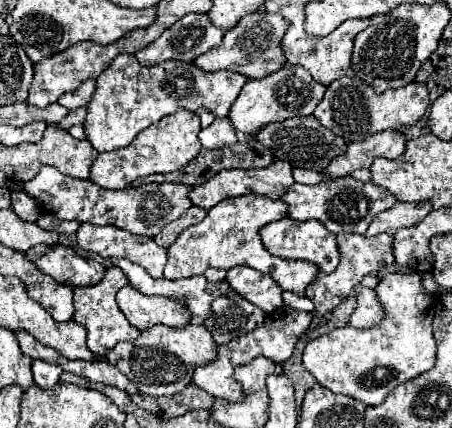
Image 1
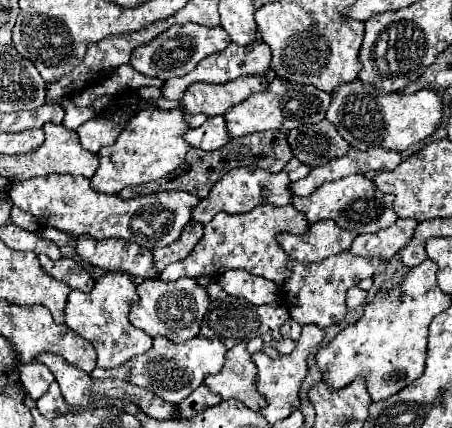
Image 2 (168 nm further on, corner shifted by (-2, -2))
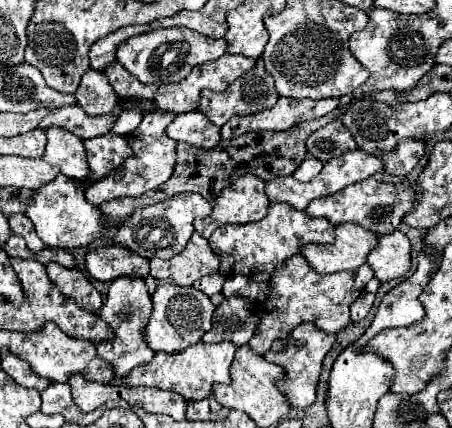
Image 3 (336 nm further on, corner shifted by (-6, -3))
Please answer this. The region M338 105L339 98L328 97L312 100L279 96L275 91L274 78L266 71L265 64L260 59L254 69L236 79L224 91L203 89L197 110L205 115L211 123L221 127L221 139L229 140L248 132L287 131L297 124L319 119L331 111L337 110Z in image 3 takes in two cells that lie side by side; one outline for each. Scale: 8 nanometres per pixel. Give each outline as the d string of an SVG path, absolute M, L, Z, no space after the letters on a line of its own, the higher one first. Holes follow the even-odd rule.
M260 59L254 69L251 69L251 71L242 75L242 77L236 79L224 91L216 92L210 89L203 89L197 110L205 115L211 123L215 123L222 128L232 116L250 115L258 111L263 111L263 109L274 107L276 102L278 102L278 96L277 91L275 91L274 78L266 71L265 64Z
M278 96L278 102L274 107L250 115L232 116L220 128L220 138L235 139L248 132L257 131L287 131L297 124L319 119L337 110L338 105L339 98L312 100Z

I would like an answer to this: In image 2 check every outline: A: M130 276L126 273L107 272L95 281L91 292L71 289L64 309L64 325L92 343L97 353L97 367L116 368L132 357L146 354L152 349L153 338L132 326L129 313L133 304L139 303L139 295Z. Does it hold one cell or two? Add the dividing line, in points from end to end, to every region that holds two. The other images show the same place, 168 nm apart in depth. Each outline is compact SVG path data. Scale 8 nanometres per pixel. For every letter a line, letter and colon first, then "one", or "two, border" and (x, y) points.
A: one

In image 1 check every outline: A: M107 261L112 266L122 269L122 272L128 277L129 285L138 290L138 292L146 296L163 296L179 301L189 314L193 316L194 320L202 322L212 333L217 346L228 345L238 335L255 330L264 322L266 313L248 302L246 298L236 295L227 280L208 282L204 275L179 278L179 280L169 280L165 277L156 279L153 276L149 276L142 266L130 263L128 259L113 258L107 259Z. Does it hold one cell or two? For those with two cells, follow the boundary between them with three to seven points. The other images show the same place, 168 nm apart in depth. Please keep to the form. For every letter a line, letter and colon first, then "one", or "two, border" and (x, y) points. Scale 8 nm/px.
A: two, border (232, 291), (225, 295), (220, 295), (210, 305), (210, 314), (201, 321)

